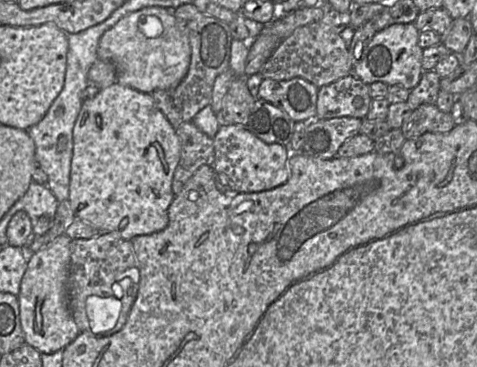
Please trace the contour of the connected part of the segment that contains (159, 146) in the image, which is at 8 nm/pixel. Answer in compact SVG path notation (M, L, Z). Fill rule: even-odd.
M118 83L101 90L94 97L85 99L73 127L73 155L71 159L69 197L68 200L74 215L80 220L90 224L99 233L118 234L125 240L140 235L148 235L163 230L169 222L168 209L175 195L172 190L174 172L180 160L180 140L175 128L165 115L155 106L150 93L141 92Z

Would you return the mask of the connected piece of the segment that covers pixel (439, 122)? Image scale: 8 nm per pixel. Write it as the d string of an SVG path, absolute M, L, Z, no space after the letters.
M422 104L414 109L400 128L405 139L414 139L426 132L447 133L456 124L450 113L441 111L435 104Z

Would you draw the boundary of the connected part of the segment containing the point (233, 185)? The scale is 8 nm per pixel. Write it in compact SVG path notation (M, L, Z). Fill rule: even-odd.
M221 125L213 137L215 157L212 164L216 181L222 189L237 192L260 192L284 184L290 176L289 149L278 143L266 143L245 125Z

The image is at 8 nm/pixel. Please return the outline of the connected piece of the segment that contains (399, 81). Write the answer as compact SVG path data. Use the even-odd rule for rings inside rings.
M395 23L376 32L361 59L354 64L352 74L368 85L383 82L412 90L424 72L423 49L418 45L418 36L419 30L413 23Z

